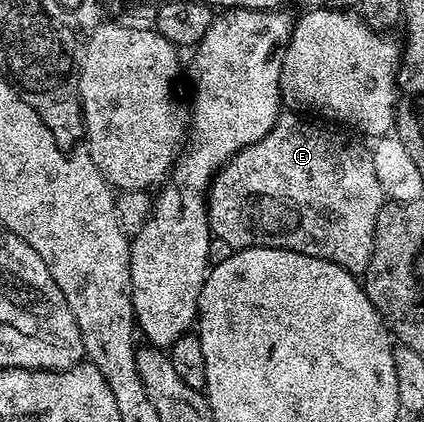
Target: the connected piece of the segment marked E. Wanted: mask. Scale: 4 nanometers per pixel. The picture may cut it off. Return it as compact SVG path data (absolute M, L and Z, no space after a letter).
M296 112L281 113L280 118L274 124L274 128L270 128L270 132L266 132L266 136L262 136L262 140L258 140L254 144L250 144L246 148L239 150L229 162L216 171L216 177L212 179L206 195L208 199L209 231L215 237L226 240L226 244L230 244L233 251L254 248L255 246L293 250L306 256L330 260L334 264L346 268L354 275L363 275L370 264L370 256L374 252L378 212L384 207L386 201L386 195L380 183L376 165L372 159L371 149L367 145L364 147L362 143L355 142L352 138L347 138L344 134L339 134L336 130L331 130L333 128L331 125L322 124L324 126L319 126L318 123L307 122L306 119L299 118L299 116L304 117Z

